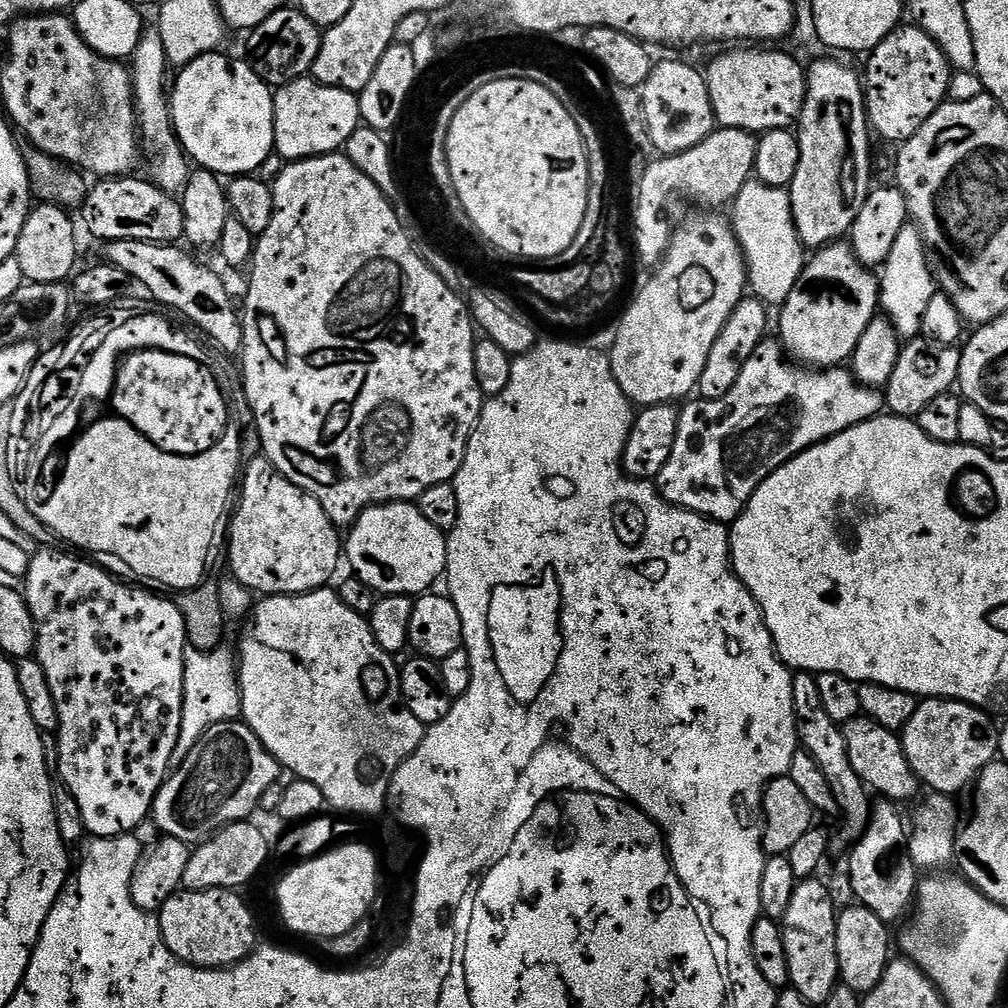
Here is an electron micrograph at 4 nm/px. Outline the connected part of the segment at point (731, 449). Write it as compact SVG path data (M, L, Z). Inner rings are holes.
M765 338L760 341L754 354L750 354L746 366L742 366L742 374L738 374L738 382L730 386L730 394L717 400L696 398L688 403L680 408L674 450L666 466L662 466L656 475L656 490L667 504L676 508L696 512L709 520L731 522L743 514L756 487L776 468L782 468L787 460L793 460L813 444L821 444L823 440L829 440L855 424L881 415L886 400L877 389L857 384L847 367L817 370L811 366L801 366L789 359L779 339Z

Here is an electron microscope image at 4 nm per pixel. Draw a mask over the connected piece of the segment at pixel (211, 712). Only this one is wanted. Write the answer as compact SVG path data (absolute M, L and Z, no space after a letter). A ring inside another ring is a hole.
M221 646L212 652L197 648L184 649L184 697L182 698L182 726L178 730L178 743L174 746L173 765L181 764L198 746L198 738L210 730L210 726L225 724L231 720L239 721L240 682L238 679L238 660L228 646Z

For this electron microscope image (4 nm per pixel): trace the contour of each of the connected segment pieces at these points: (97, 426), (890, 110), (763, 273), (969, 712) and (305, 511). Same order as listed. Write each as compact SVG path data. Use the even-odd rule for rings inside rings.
M110 344L100 348L100 356L90 358L83 365L87 371L84 376L83 385L79 395L75 398L75 403L67 415L63 415L59 423L56 423L48 436L44 437L43 445L36 456L35 464L32 464L30 483L22 489L22 495L26 506L30 511L41 520L51 532L55 532L61 541L65 540L68 544L73 544L76 548L85 548L88 552L101 552L104 556L113 556L116 560L121 560L130 571L136 576L141 576L144 580L153 580L156 584L161 584L164 588L173 588L176 594L199 588L205 583L204 571L208 568L208 555L212 552L212 543L216 540L216 527L220 524L220 519L224 516L224 511L228 508L228 499L233 499L234 489L238 484L238 473L242 468L242 453L240 450L240 423L234 417L230 417L230 432L228 440L224 440L218 448L212 448L210 452L164 452L156 450L150 444L146 444L134 430L130 430L130 424L120 416L120 408L116 404L116 396L110 394L106 388L110 384L110 374L112 374L112 360L110 360ZM88 390L104 390L104 420L102 422L82 422L86 416L92 416L94 412L88 408Z
M899 26L893 29L892 33L881 42L877 48L867 53L868 65L862 68L862 83L864 85L864 103L868 110L868 123L871 131L876 132L884 140L896 140L903 142L909 140L917 130L938 110L940 105L945 103L949 95L948 83L954 77L954 69L949 64L946 54L918 26L905 28Z
M755 178L747 180L730 205L730 223L744 252L744 263L748 265L747 287L751 295L768 306L784 304L806 263L806 249L792 213L791 191L766 186Z
M921 699L902 729L904 753L921 785L929 784L933 793L951 797L967 784L969 787L980 771L997 759L1000 738L992 720L989 713L961 700Z
M266 458L247 461L242 472L238 500L239 496L240 505L236 508L232 533L228 536L228 564L232 567L229 568L230 575L261 597L291 596L301 592L315 592L316 589L325 587L329 583L328 579L335 574L336 567L342 564L342 536L317 500L294 486L294 482L287 480Z

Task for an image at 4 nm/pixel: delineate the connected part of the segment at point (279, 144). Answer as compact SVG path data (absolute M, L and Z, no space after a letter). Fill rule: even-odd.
M301 78L283 85L275 93L273 130L276 132L275 154L281 161L307 160L309 156L336 154L361 126L357 93L331 88L311 78Z

